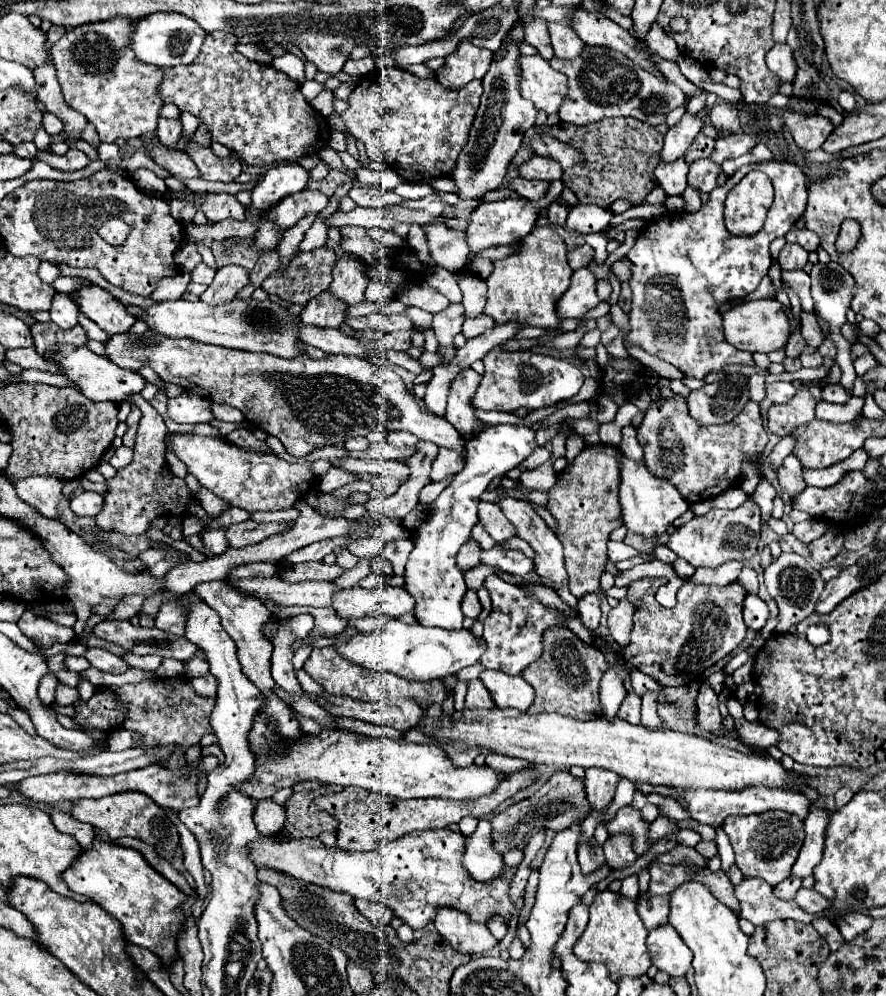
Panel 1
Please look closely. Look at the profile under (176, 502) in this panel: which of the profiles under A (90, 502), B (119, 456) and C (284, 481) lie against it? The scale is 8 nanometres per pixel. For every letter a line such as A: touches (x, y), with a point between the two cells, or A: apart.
A: touches (102, 507)
B: touches (130, 461)
C: touches (165, 443)

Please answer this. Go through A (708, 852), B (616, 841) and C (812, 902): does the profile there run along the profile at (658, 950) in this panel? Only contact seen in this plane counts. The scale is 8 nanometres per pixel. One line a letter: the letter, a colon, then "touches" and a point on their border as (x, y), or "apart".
A: apart
B: apart
C: apart

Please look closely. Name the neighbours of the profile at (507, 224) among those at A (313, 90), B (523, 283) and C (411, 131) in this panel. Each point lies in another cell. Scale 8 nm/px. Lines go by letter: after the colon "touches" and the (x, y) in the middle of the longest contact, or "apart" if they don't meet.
A: apart
B: touches (524, 237)
C: apart

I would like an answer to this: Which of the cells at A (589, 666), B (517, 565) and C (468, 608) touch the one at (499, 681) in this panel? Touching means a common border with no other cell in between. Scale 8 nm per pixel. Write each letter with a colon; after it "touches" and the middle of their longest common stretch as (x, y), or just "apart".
A: touches (532, 688)
B: apart
C: apart

